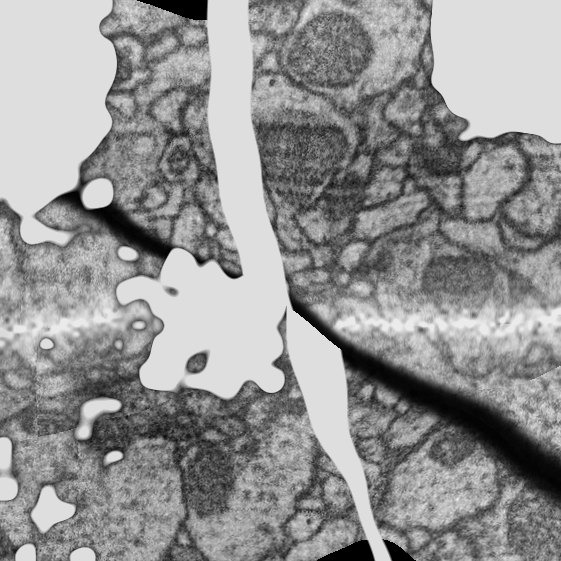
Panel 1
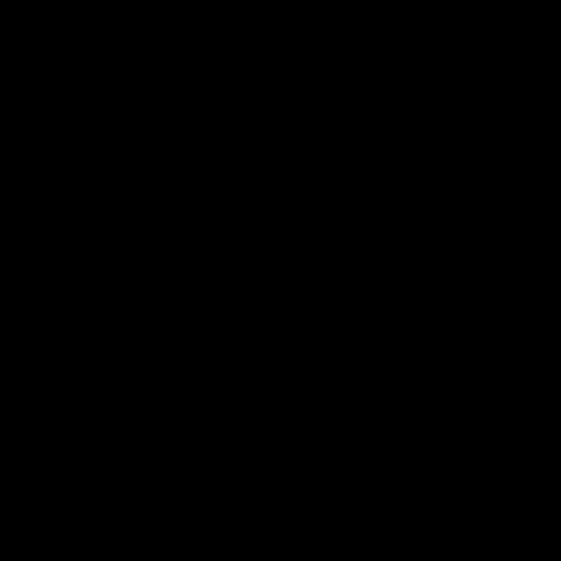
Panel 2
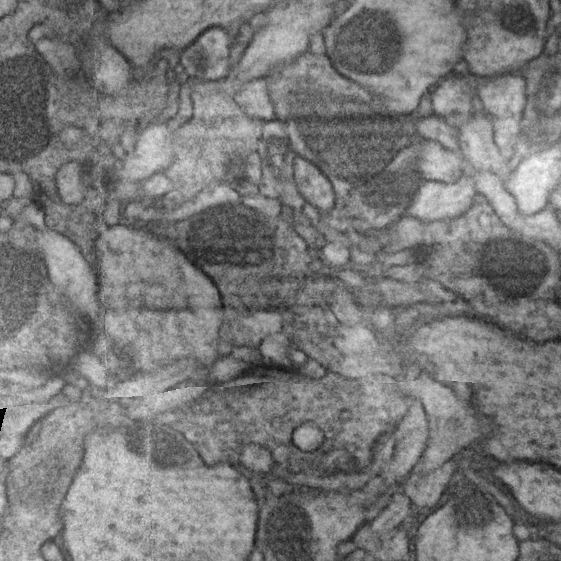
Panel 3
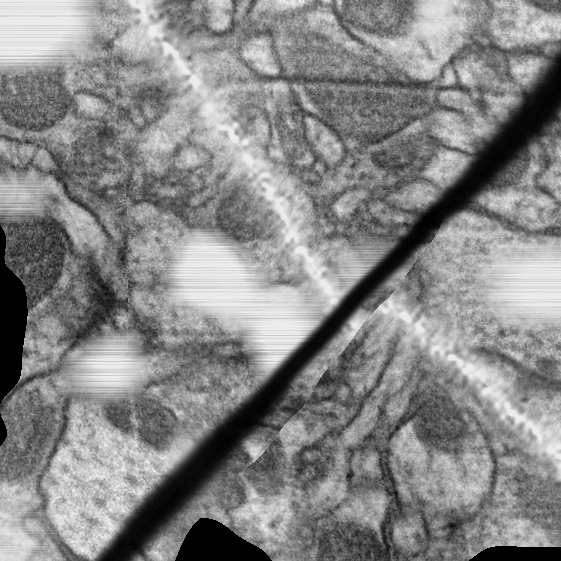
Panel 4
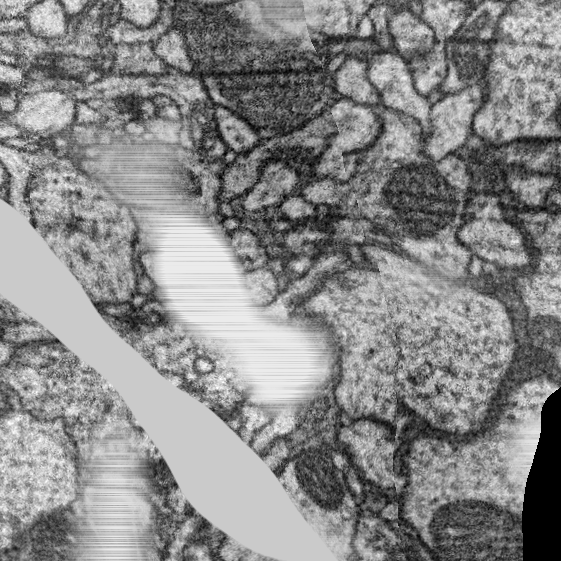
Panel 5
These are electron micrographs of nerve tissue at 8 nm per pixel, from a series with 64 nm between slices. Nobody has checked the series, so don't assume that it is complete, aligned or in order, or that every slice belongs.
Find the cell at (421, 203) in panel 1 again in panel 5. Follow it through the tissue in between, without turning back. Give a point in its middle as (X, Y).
(346, 128)

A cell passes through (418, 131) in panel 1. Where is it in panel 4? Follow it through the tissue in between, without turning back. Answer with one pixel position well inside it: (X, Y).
(470, 69)

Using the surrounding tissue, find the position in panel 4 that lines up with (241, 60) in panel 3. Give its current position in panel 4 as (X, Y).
(247, 14)

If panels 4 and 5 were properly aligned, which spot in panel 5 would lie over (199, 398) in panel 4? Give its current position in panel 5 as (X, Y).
(47, 381)

